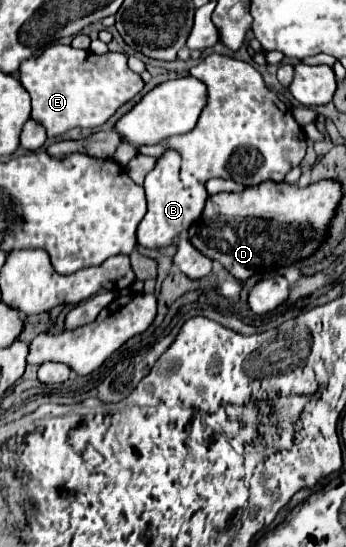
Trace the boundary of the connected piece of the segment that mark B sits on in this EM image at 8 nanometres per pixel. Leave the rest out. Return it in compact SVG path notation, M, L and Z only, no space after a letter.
M166 151L162 157L158 157L156 167L146 175L144 181L144 191L148 199L148 213L138 225L138 245L148 247L148 249L160 249L172 245L172 241L182 233L192 227L194 221L200 219L206 203L206 193L196 193L192 189L184 189L178 179L178 155L174 151Z

